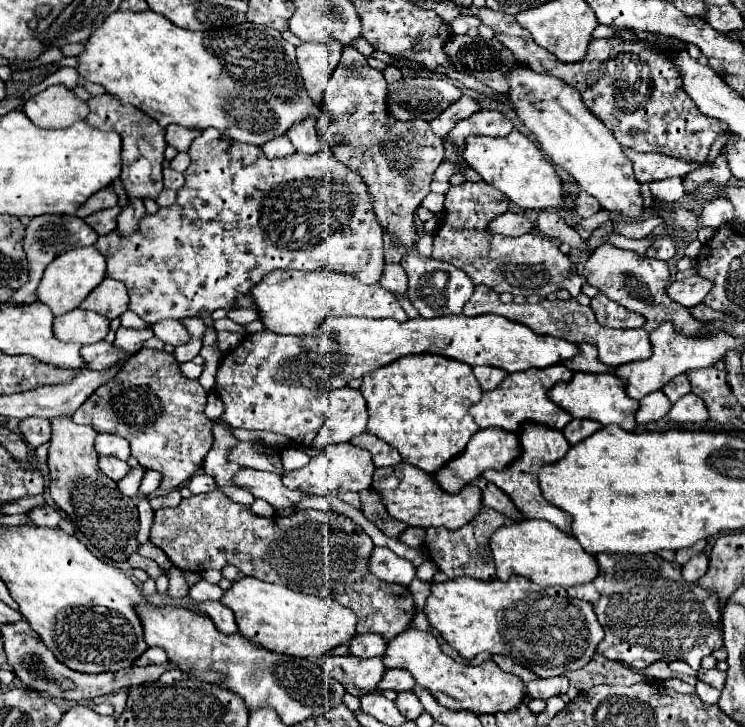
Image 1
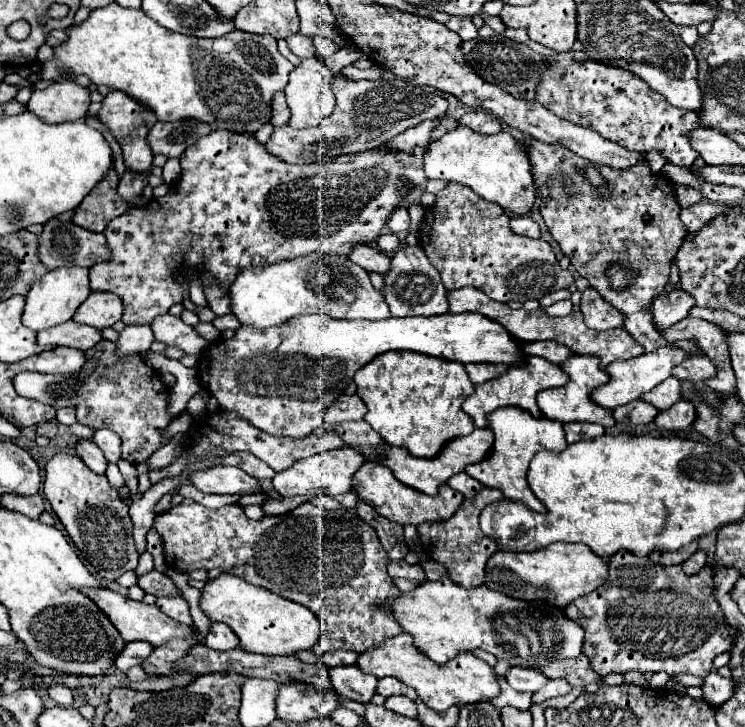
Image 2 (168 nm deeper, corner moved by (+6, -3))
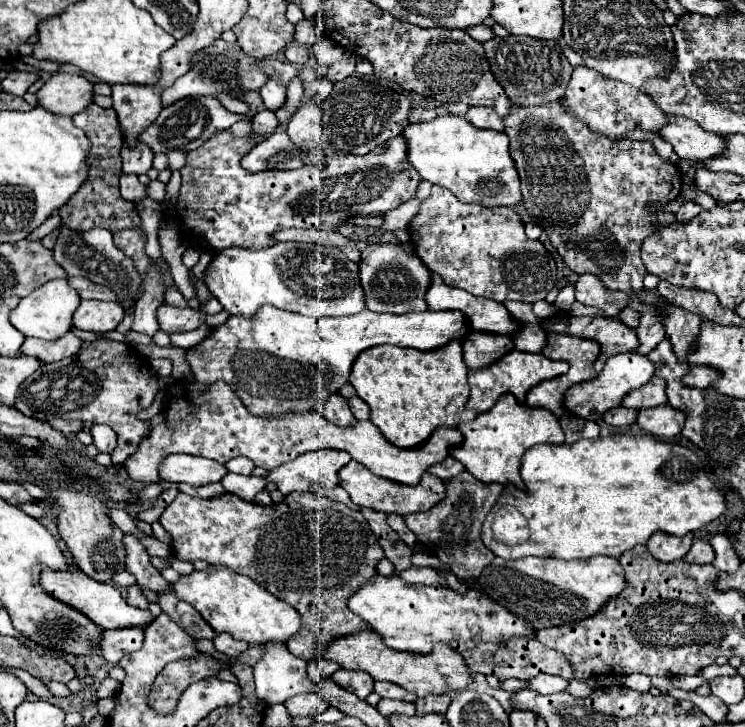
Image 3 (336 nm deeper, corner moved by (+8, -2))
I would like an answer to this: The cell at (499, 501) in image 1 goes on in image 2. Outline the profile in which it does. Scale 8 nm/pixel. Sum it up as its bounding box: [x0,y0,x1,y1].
[448,473,482,499]

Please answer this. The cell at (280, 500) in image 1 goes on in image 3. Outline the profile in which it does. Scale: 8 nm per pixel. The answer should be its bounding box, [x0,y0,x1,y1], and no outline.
[160,454,228,486]

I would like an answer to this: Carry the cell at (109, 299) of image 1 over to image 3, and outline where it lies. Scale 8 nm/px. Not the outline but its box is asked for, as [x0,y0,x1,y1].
[74,300,124,332]

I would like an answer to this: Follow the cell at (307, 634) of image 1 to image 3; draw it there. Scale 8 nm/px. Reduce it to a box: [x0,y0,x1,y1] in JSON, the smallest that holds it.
[172,564,302,646]

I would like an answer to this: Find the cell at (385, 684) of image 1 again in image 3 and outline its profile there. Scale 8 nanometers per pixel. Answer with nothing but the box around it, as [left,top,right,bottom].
[374,682,418,702]

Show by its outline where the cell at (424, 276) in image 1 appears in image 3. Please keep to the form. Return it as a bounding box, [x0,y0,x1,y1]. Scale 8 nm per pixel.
[358,244,430,314]

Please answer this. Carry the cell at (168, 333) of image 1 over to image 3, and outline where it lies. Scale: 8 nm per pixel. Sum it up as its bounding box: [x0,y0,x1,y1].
[158,304,230,334]

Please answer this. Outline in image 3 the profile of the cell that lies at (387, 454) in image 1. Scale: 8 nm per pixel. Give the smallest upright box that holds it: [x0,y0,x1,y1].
[322,394,356,424]

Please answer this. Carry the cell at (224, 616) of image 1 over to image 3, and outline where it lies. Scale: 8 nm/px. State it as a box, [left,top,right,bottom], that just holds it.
[214,634,250,658]

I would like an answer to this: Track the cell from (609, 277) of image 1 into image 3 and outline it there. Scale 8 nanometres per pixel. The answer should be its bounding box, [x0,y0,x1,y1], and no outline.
[682,368,720,388]

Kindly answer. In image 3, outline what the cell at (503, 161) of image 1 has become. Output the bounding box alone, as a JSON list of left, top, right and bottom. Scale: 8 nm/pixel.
[400,114,522,206]

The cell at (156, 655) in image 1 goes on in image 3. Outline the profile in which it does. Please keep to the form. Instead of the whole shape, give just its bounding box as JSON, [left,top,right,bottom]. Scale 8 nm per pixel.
[100,626,144,664]

